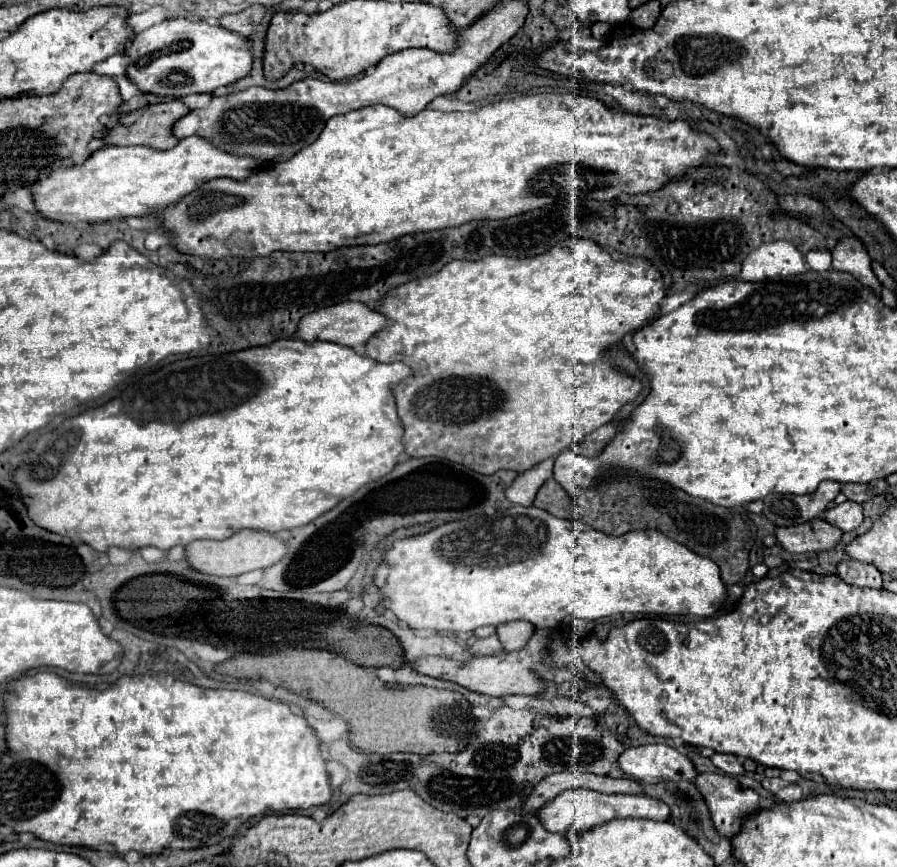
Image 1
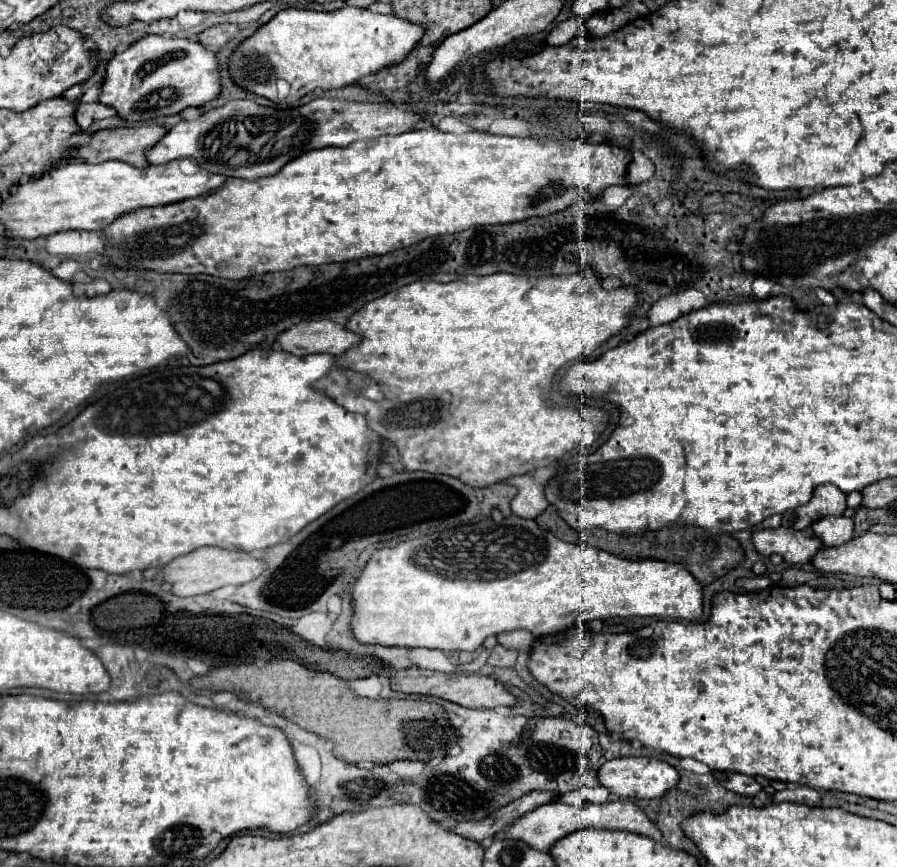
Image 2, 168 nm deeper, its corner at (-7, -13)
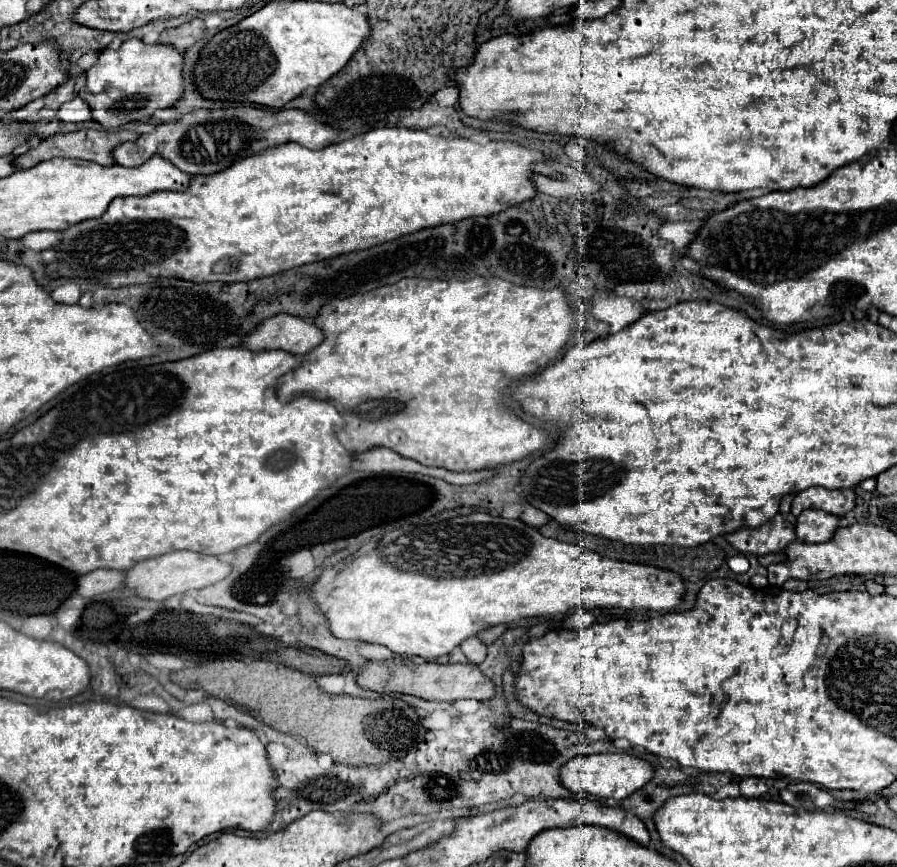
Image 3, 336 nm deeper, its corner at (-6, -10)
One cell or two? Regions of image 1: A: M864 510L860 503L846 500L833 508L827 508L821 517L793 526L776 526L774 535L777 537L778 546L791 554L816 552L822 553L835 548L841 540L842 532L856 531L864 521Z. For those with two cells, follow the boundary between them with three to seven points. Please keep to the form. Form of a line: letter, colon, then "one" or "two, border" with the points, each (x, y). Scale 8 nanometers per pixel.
A: two, border (820, 517), (831, 524), (842, 531)

